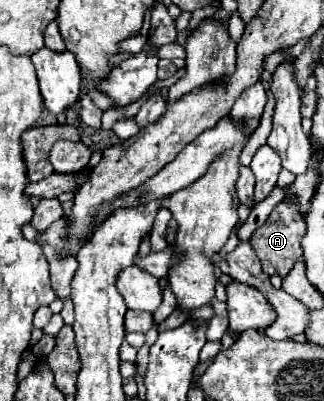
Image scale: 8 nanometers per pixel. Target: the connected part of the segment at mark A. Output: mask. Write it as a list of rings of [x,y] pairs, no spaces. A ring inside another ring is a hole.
[[[286,196],[270,214],[270,218],[252,234],[250,238],[250,246],[254,248],[254,252],[258,254],[260,262],[262,262],[262,272],[266,272],[266,276],[282,276],[286,278],[286,274],[292,270],[292,266],[300,260],[302,256],[302,248],[300,248],[300,240],[304,236],[306,224],[302,214],[298,212],[298,204],[294,204],[294,200],[290,200],[290,196]]]

